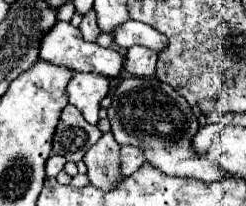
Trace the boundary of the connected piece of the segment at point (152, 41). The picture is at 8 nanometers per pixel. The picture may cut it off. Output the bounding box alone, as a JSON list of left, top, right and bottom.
[114,20,166,52]

